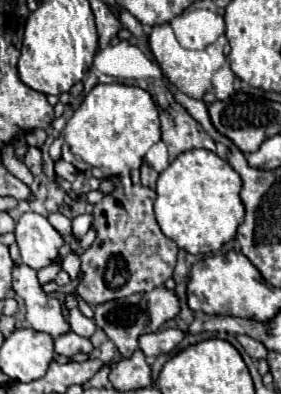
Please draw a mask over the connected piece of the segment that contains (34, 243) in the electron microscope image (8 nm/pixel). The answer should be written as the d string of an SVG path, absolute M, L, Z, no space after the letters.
M26 212L16 222L16 244L20 248L22 262L34 270L52 264L58 256L64 238L50 226L50 222L36 214Z

